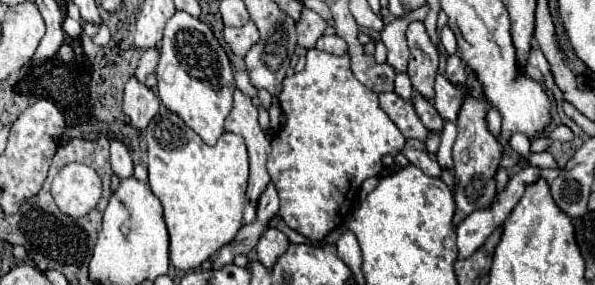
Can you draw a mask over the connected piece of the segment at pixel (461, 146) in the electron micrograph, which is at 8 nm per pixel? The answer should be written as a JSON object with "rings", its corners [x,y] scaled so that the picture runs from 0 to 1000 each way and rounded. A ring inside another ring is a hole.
{"rings":[[[783,333],[780,368],[770,396],[770,425],[766,425],[770,481],[763,502],[763,628],[766,628],[766,649],[763,649],[763,698],[766,698],[763,789],[776,782],[793,740],[824,726],[827,705],[834,698],[830,614],[840,579],[844,509],[820,460],[820,439],[817,439],[817,389],[820,382],[824,382],[820,354],[803,354],[793,333]],[[780,537],[787,537],[787,565],[776,565]]]}

